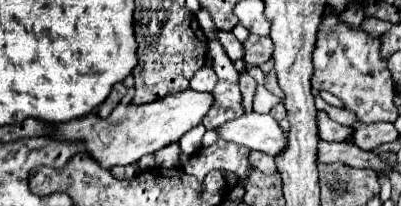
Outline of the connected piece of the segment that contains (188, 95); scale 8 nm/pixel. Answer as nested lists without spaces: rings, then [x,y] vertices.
[[[186,88],[176,94],[168,94],[156,102],[150,104],[128,104],[118,106],[108,118],[92,118],[92,114],[84,118],[74,118],[68,124],[56,124],[56,138],[68,138],[68,140],[84,140],[86,150],[104,166],[112,168],[116,164],[134,164],[146,154],[154,154],[156,150],[162,150],[164,146],[178,142],[188,130],[202,124],[204,116],[210,112],[214,104],[212,92],[198,92],[192,88]]]

